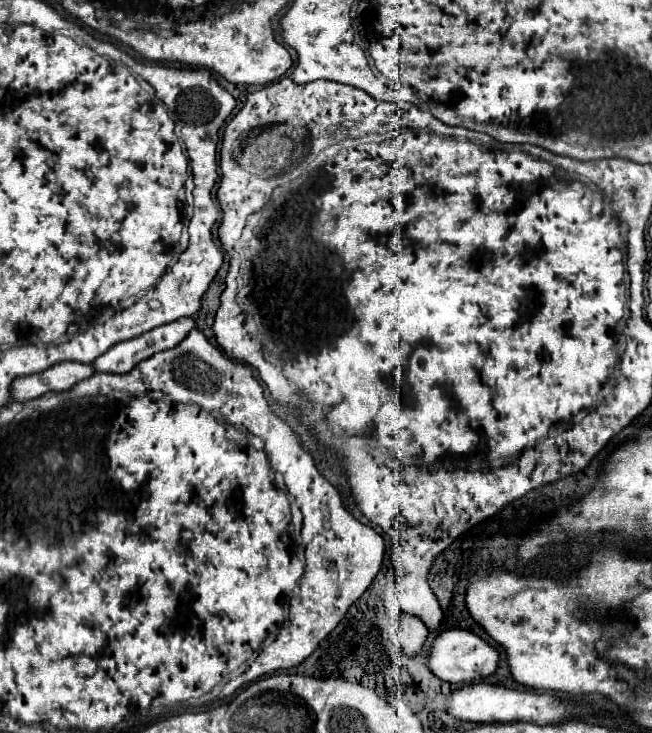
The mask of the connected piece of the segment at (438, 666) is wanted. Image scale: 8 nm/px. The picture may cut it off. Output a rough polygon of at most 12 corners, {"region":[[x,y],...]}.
{"region":[[463,628],[435,634],[427,668],[467,684],[495,672],[499,654]]}

